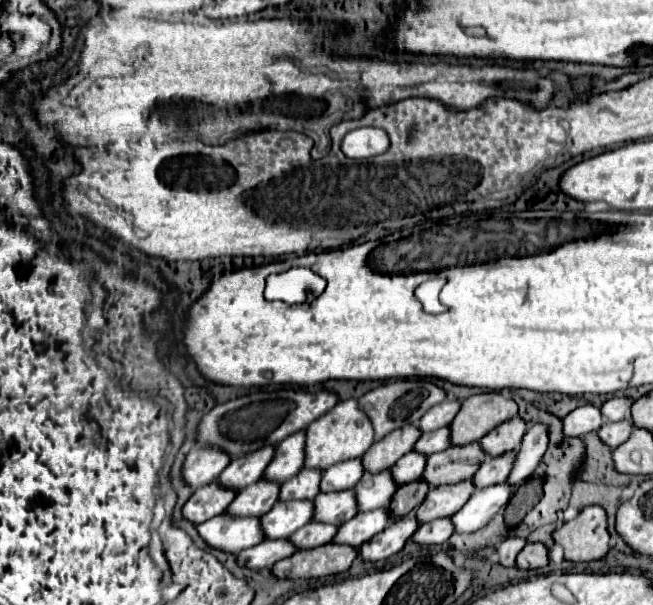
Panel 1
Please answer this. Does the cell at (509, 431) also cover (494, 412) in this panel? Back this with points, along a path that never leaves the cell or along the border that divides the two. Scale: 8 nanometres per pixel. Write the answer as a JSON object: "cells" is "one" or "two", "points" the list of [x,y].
{"cells":"two","points":[[479,442],[488,432],[494,430],[496,426],[500,426],[500,424],[517,417]]}

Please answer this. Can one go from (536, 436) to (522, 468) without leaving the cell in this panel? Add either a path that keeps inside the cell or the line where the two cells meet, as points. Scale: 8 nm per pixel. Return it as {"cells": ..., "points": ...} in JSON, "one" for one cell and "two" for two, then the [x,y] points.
{"cells":"one","points":[[527,450]]}

